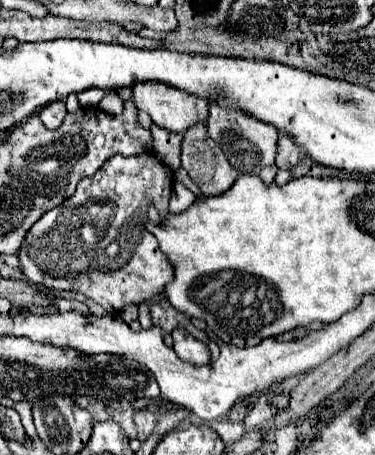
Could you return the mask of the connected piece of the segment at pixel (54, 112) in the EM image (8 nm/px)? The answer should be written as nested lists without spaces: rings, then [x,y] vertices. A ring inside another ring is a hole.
[[[55,102],[55,104],[47,104],[47,108],[43,108],[43,110],[39,112],[39,118],[41,118],[41,122],[43,122],[49,130],[55,130],[55,128],[63,122],[65,114],[67,114],[65,104],[63,104],[63,102]]]

